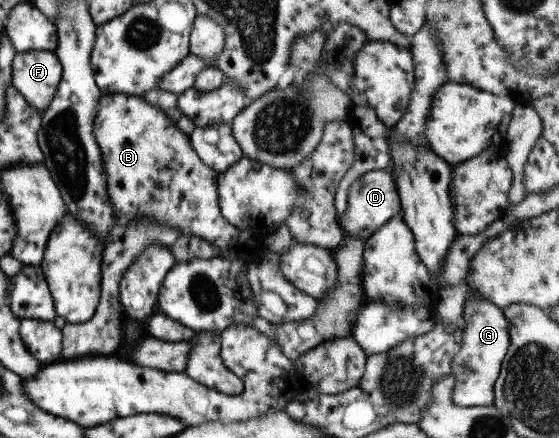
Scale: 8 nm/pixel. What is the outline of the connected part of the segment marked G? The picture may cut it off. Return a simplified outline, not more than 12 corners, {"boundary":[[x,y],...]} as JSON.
{"boundary":[[463,308],[452,402],[490,406],[509,347],[503,309]]}

